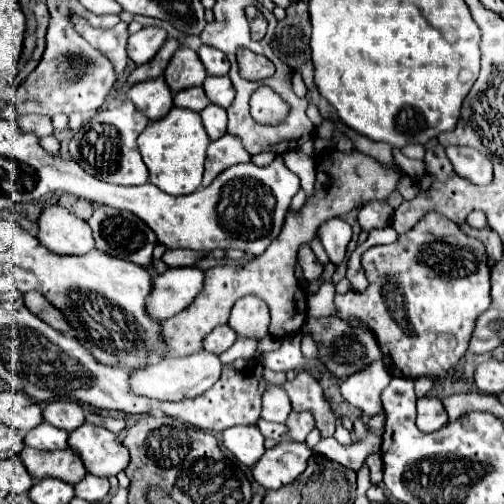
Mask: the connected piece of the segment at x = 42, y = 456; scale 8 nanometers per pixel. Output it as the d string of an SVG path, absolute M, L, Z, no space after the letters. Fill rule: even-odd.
M25 447L21 451L21 459L29 475L33 475L33 479L37 481L45 477L55 477L55 479L63 479L65 483L75 485L87 475L83 461L71 449L39 451L39 449Z

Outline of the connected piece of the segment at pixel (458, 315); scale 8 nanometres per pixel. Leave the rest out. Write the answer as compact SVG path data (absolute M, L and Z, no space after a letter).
M429 211L411 231L395 243L377 245L363 253L361 265L369 281L363 293L335 293L335 315L341 321L359 319L375 335L383 363L393 377L417 379L421 375L445 379L447 371L459 363L467 351L475 319L489 309L489 263L485 247L479 239L465 235L459 225L437 211Z

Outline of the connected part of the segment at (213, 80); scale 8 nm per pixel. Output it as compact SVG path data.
M223 75L223 77L207 77L205 83L203 83L203 89L207 93L209 103L215 103L215 105L219 105L223 109L227 109L235 99L235 89L233 89L231 79L227 75Z

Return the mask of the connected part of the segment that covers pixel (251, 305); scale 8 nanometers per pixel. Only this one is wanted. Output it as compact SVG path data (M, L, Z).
M251 295L239 299L235 307L231 309L229 327L241 335L251 339L263 339L269 335L269 311L267 305L261 303L261 299L255 299Z

